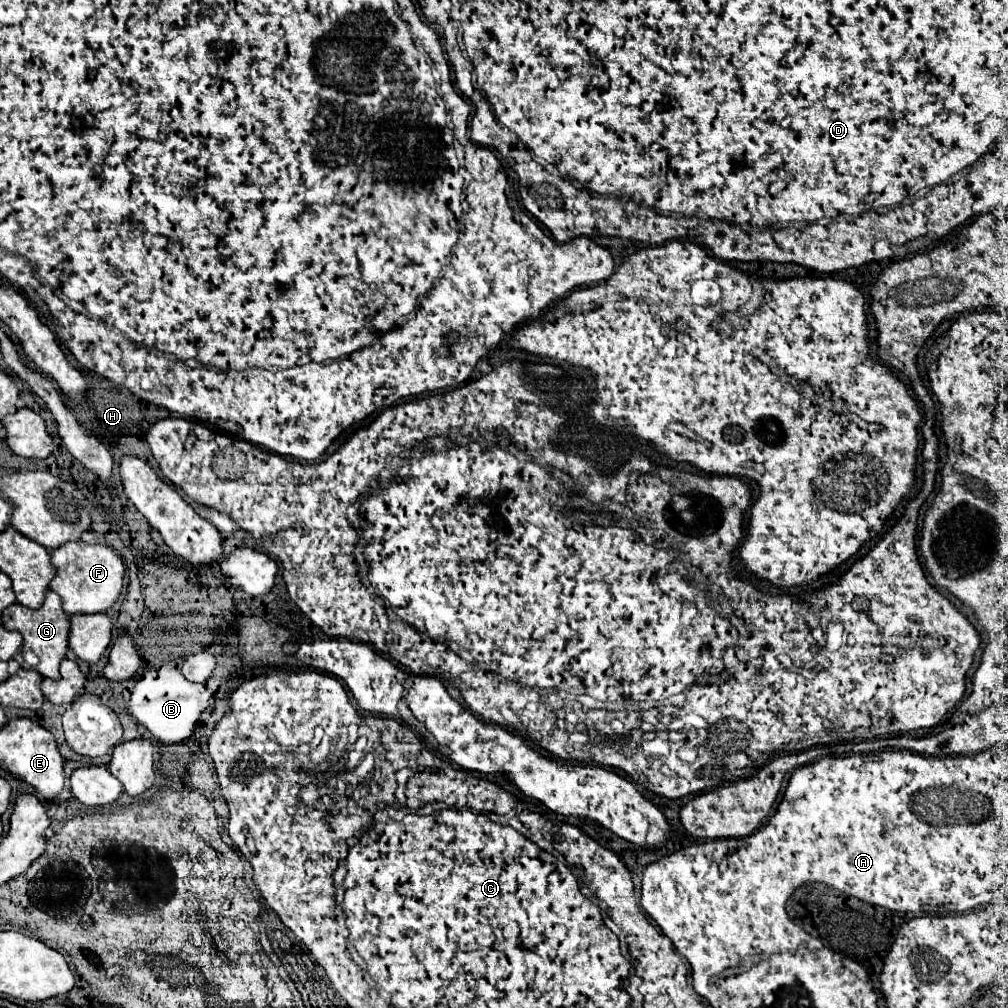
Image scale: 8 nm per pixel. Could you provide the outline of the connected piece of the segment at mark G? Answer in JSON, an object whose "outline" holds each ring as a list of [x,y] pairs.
{"outline":[[[47,591],[45,601],[39,609],[29,609],[25,605],[13,603],[3,611],[3,623],[5,629],[19,631],[23,635],[23,645],[19,653],[13,657],[23,669],[35,669],[43,677],[59,679],[59,661],[67,655],[67,633],[69,633],[69,621],[67,613],[61,609],[61,599],[57,593]]]}

